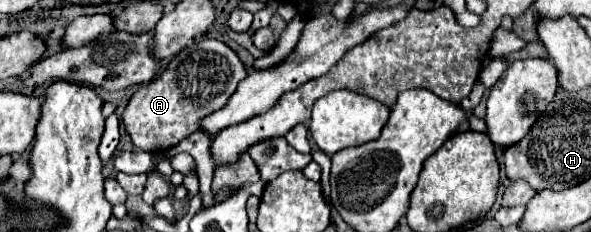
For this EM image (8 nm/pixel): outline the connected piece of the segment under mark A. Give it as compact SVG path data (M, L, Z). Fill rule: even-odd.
M207 39L193 47L185 47L169 61L167 69L157 79L133 93L127 109L123 111L123 123L133 145L149 153L163 153L175 147L181 139L199 129L203 117L221 109L235 93L237 83L245 77L247 69L235 51L223 41Z

